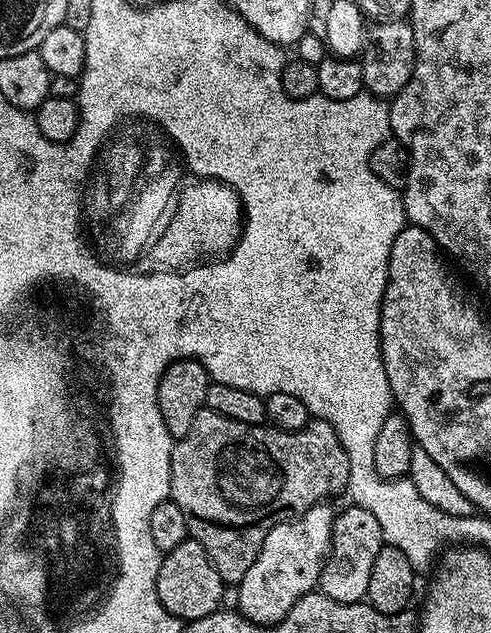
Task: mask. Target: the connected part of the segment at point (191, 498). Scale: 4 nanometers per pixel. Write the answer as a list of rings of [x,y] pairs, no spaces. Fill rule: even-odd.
[[[206,409],[197,413],[197,417],[193,421],[193,425],[189,425],[189,433],[185,433],[185,437],[174,440],[171,448],[171,494],[170,502],[176,503],[181,509],[181,513],[185,513],[187,518],[187,533],[190,538],[196,539],[205,549],[205,553],[209,553],[209,561],[213,561],[213,565],[217,569],[217,573],[221,573],[224,584],[237,585],[245,577],[245,572],[249,570],[249,565],[253,565],[253,561],[257,561],[257,553],[261,549],[261,541],[265,541],[265,537],[269,537],[269,529],[273,529],[278,523],[285,523],[288,519],[297,519],[305,514],[310,507],[324,502],[334,491],[342,492],[347,486],[347,478],[349,477],[349,461],[345,449],[341,445],[341,441],[337,437],[337,433],[333,429],[333,425],[329,425],[323,419],[312,418],[307,426],[302,427],[300,431],[276,431],[270,425],[245,425],[241,421],[233,421],[229,417],[221,417],[221,413],[216,411],[208,411]]]

